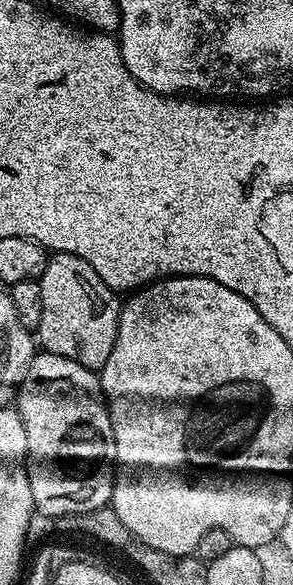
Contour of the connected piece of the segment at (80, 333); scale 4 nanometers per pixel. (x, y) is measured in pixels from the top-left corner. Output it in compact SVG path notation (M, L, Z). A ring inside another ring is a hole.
M59 251L51 254L46 261L44 273L36 281L40 285L40 321L36 328L36 339L41 350L47 355L68 357L68 361L76 361L88 370L98 373L108 361L108 353L112 353L112 345L116 345L118 332L119 296L104 281L100 281L100 273L88 265L80 257L72 253Z

